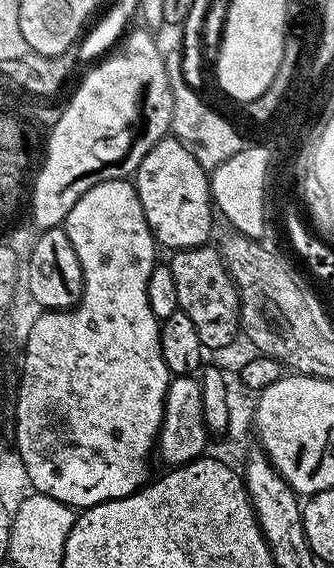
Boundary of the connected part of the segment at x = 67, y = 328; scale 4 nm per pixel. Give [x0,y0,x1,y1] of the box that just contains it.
[16,179,171,511]

